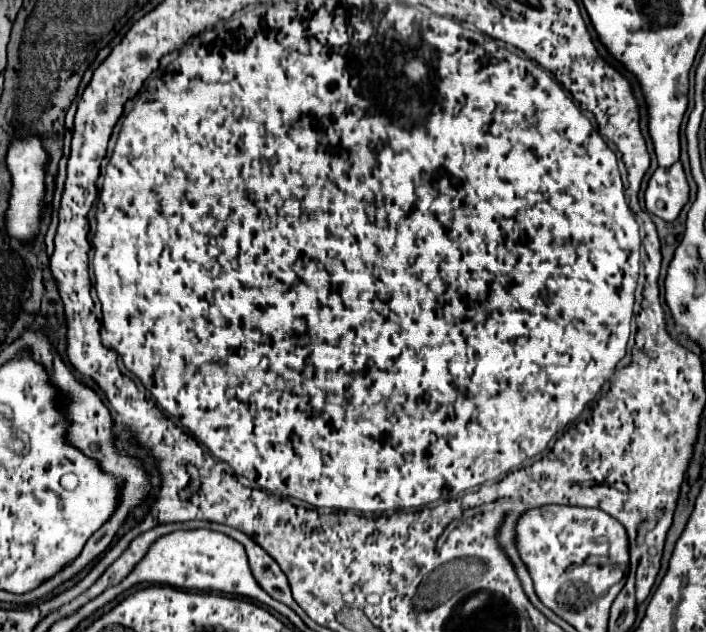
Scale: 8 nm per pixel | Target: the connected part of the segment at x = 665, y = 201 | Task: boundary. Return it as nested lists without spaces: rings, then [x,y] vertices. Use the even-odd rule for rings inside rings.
[[[675,162],[671,168],[657,168],[645,190],[645,208],[647,212],[673,222],[681,208],[689,200],[689,184],[681,162]]]

